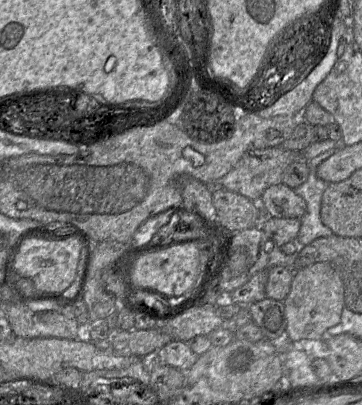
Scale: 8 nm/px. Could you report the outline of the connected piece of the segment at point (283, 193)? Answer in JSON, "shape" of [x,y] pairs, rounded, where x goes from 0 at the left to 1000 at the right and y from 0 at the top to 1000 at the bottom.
{"shape":[[[779,449],[732,467],[710,501],[738,533],[762,538],[829,541],[845,521],[843,496]]]}

